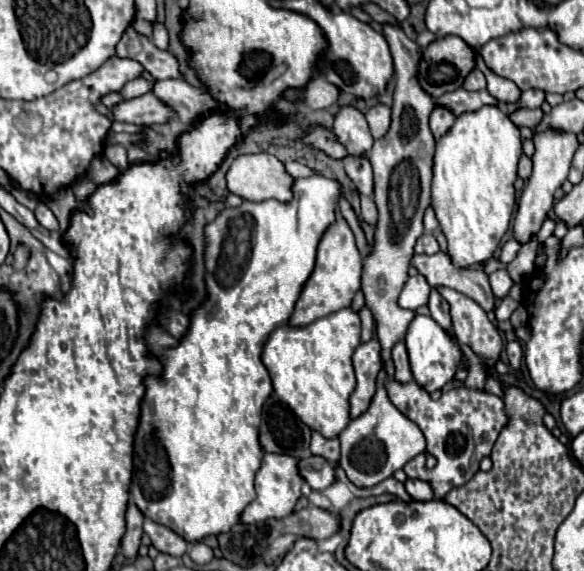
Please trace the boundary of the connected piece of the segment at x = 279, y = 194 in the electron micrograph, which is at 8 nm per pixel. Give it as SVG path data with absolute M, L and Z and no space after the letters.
M270 153L238 155L226 173L228 189L248 201L290 201L292 181L284 165Z

